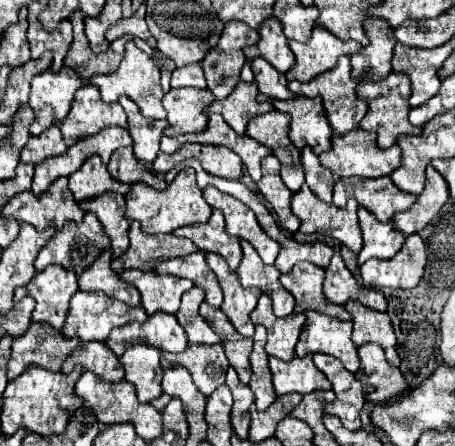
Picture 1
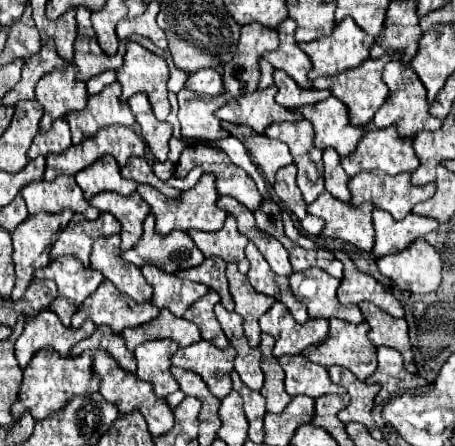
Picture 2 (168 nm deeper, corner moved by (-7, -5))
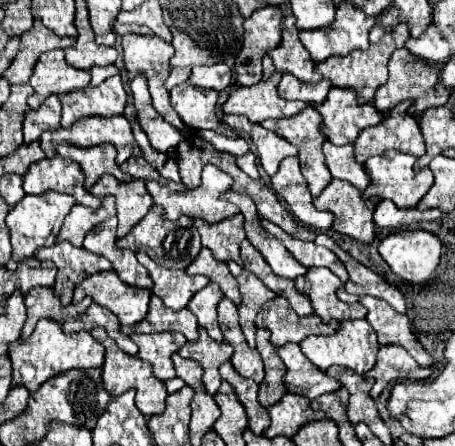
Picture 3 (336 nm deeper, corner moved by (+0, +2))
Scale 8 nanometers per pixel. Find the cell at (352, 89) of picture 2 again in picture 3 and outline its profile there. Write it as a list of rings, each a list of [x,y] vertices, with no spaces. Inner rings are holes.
[[[397,24],[393,28],[393,32],[387,32],[377,44],[371,44],[367,50],[349,52],[349,56],[331,56],[329,60],[323,60],[321,64],[317,64],[317,70],[323,74],[323,78],[331,80],[333,86],[355,88],[359,104],[373,102],[375,90],[381,84],[385,84],[385,80],[387,80],[387,62],[389,62],[389,56],[393,54],[393,50],[401,48],[407,38],[409,38],[409,28],[405,28],[405,24]]]

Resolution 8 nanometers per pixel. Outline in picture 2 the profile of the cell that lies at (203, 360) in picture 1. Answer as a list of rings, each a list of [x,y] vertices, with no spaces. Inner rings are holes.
[[[198,341],[190,347],[178,349],[172,357],[172,365],[198,373],[208,385],[210,393],[218,399],[224,399],[232,391],[230,373],[234,371],[234,357],[234,347],[220,351],[208,341]]]

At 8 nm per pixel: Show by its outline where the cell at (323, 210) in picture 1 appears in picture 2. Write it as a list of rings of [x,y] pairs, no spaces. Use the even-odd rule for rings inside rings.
[[[326,191],[320,193],[314,203],[308,205],[310,215],[324,219],[322,237],[342,239],[362,251],[372,251],[374,245],[372,209],[374,205],[370,203],[362,203],[360,207],[342,203]]]

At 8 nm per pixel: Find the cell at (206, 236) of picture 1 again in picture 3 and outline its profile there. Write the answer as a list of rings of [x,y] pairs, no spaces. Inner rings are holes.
[[[241,214],[221,220],[217,224],[207,224],[205,220],[195,218],[193,226],[199,230],[203,246],[209,248],[217,260],[221,260],[221,262],[233,260],[233,262],[241,264],[239,244],[245,240]]]

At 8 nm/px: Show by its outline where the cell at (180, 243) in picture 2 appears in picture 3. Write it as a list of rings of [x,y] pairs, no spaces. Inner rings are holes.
[[[155,204],[147,216],[123,238],[117,240],[119,248],[129,248],[133,252],[147,252],[159,266],[163,268],[179,268],[185,270],[199,254],[201,250],[201,238],[199,232],[193,228],[193,220],[181,216],[179,220],[165,220],[161,218],[161,208]]]

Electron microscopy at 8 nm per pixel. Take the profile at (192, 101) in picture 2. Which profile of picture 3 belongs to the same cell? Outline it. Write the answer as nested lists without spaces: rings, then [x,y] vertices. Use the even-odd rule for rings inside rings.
[[[189,82],[179,84],[171,90],[171,106],[189,128],[195,130],[207,128],[217,134],[237,138],[239,134],[219,120],[217,98],[219,98],[217,92],[195,88]]]

